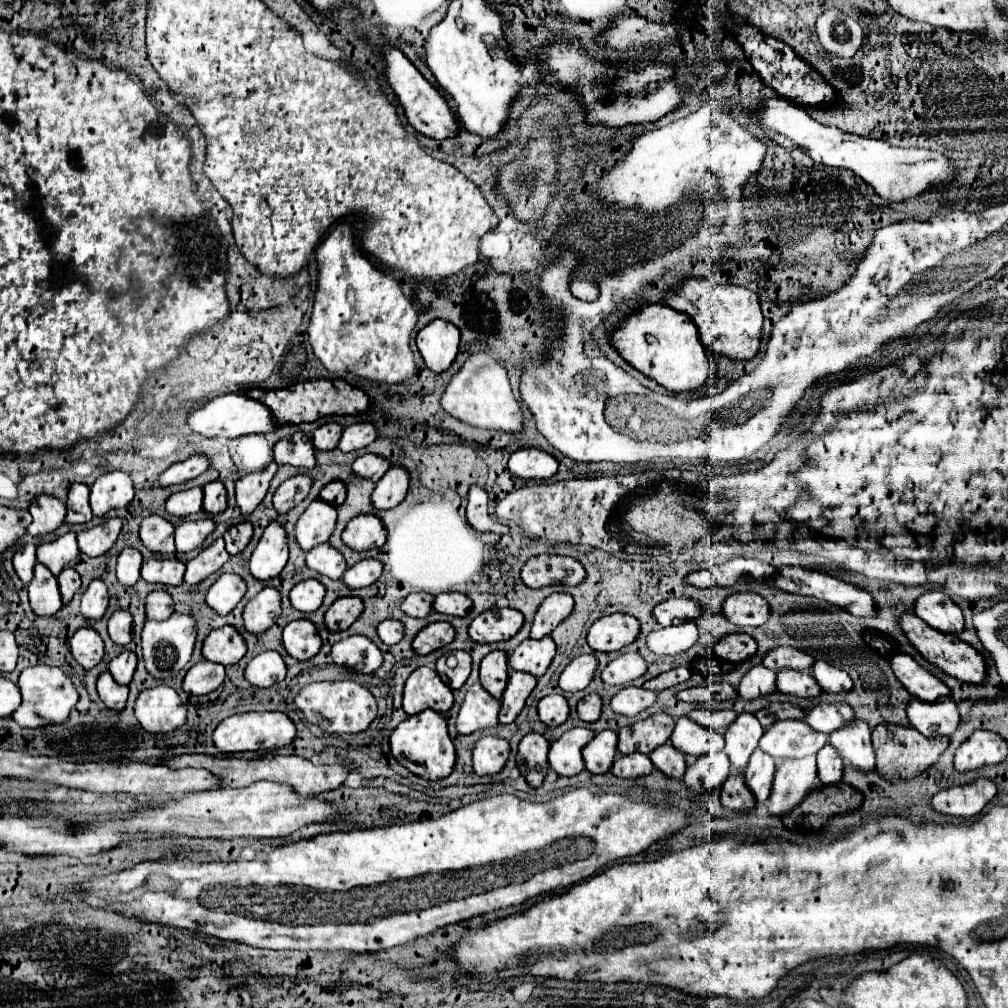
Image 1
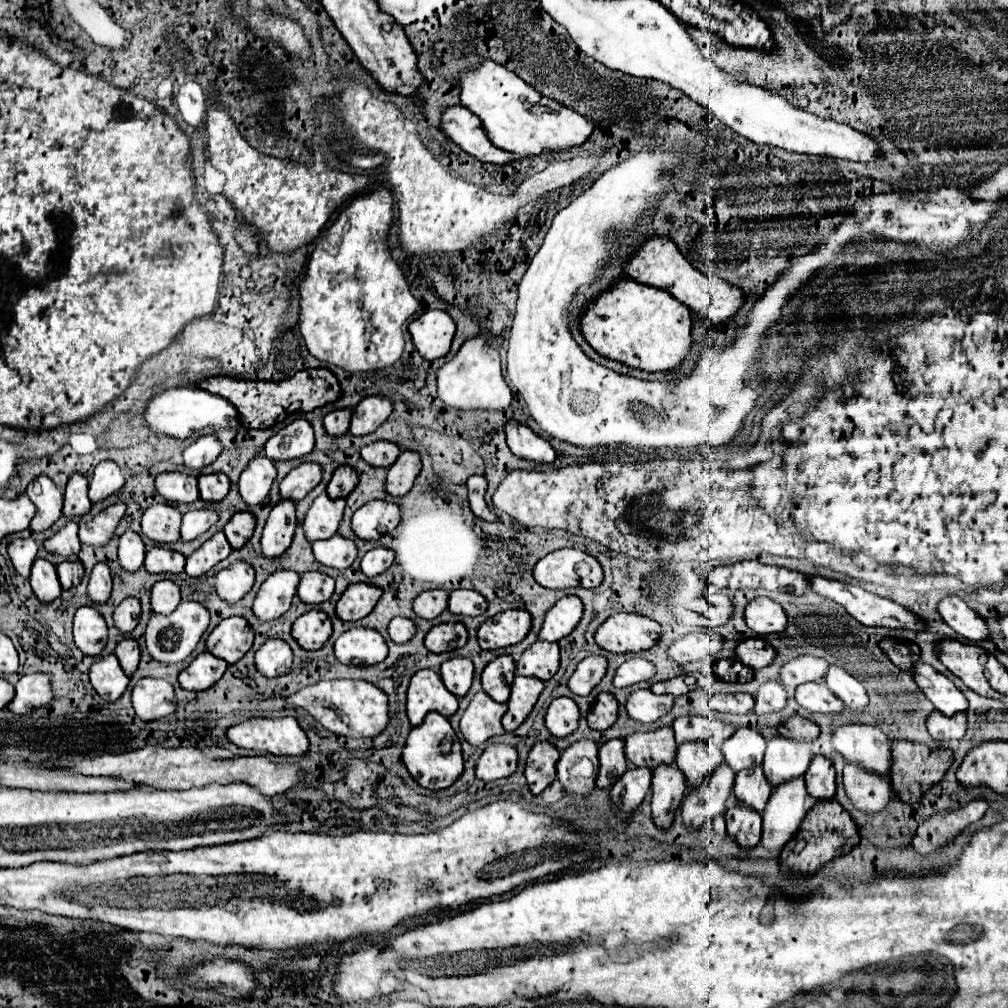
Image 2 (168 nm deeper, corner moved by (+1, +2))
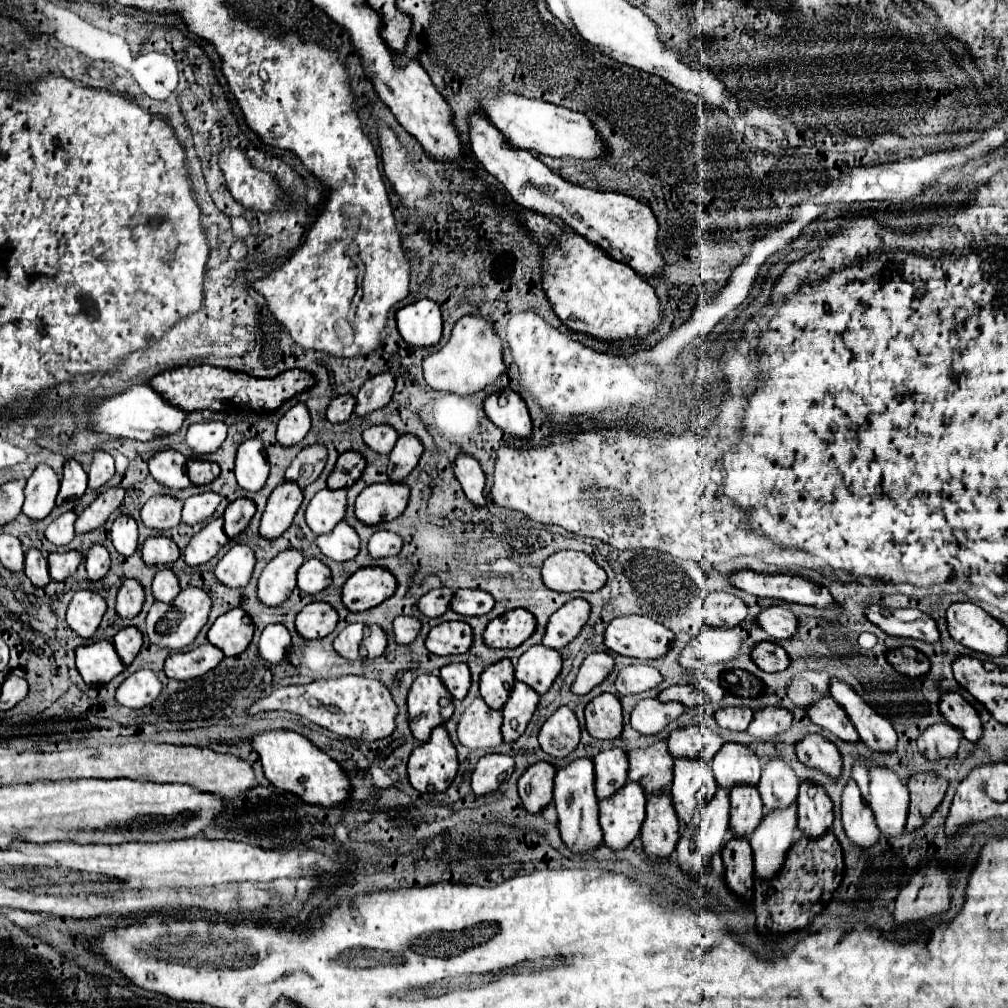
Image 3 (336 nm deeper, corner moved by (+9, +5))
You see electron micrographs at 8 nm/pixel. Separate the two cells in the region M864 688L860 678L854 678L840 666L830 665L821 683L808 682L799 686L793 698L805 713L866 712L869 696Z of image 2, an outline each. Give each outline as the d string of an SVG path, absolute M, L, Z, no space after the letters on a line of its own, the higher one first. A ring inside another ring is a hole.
M830 665L824 681L829 690L842 700L845 710L868 711L869 696L860 678L854 678L840 666Z
M824 680L821 683L808 682L799 686L793 698L805 710L805 713L832 714L836 712L840 714L845 711L842 700L829 690Z

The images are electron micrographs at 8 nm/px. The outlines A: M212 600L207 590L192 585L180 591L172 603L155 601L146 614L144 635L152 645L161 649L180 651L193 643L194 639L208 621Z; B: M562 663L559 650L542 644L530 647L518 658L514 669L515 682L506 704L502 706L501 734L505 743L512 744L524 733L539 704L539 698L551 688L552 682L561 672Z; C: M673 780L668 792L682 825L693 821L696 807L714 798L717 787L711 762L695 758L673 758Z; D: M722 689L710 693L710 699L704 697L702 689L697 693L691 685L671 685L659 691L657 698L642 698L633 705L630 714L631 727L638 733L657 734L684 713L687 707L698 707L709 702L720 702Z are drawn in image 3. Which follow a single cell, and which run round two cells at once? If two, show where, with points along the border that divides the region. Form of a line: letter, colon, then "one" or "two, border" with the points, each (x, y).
A: one
B: two, border (515, 680), (529, 685), (540, 696)
C: one
D: two, border (657, 698), (663, 701), (677, 701), (685, 707)

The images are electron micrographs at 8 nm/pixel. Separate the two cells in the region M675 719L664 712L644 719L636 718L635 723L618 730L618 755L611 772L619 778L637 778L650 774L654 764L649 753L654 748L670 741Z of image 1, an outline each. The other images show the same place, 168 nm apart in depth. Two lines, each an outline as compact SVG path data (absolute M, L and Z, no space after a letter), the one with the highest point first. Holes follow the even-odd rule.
M664 712L644 719L636 718L635 723L618 730L617 749L619 754L641 752L649 755L654 748L670 741L675 719Z
M641 752L631 754L618 754L612 764L611 772L619 778L637 778L650 774L654 764L649 756Z

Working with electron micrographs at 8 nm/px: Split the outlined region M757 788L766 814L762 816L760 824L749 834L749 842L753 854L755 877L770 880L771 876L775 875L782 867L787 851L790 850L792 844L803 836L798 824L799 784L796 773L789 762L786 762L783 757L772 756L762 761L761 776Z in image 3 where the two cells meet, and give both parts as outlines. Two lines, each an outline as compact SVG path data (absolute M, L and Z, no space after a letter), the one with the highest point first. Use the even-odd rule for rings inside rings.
M780 756L762 761L757 788L766 813L797 802L799 794L796 773L789 762Z
M792 802L767 812L749 834L755 877L770 880L782 867L792 844L803 836L797 810L797 802Z

